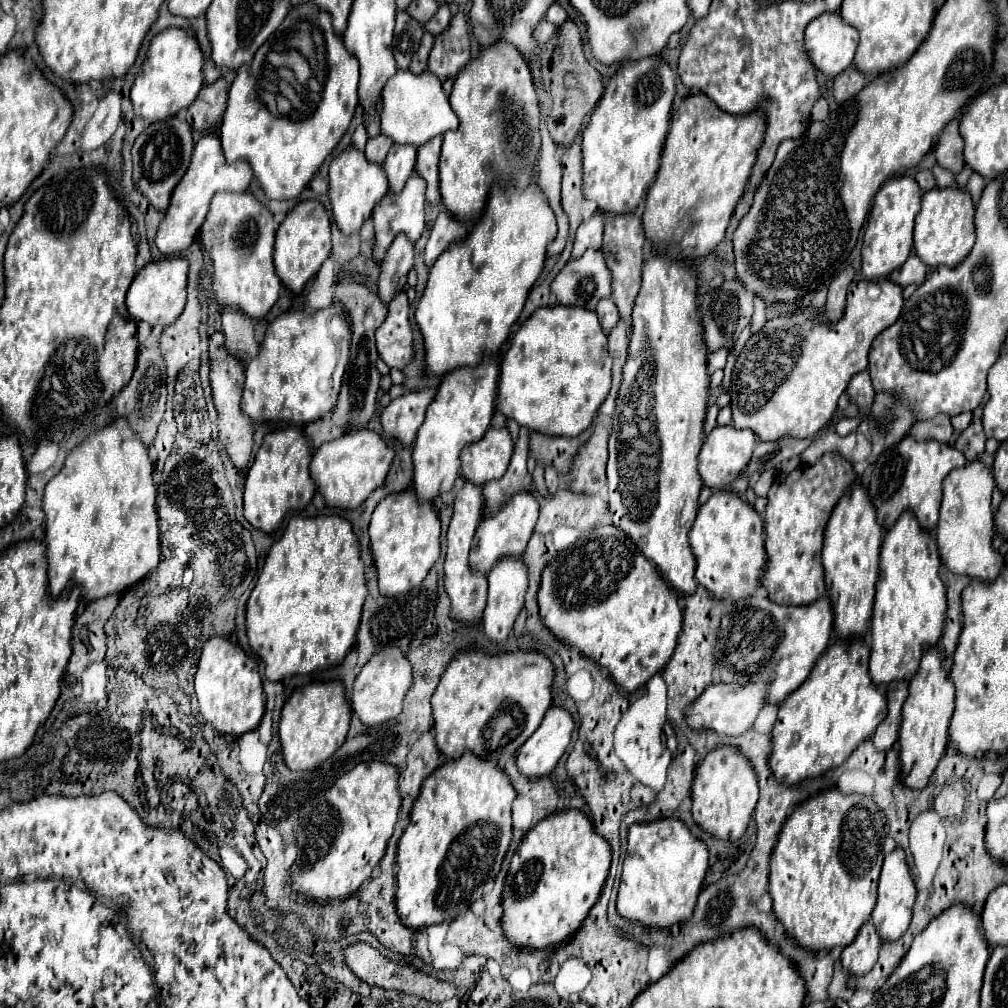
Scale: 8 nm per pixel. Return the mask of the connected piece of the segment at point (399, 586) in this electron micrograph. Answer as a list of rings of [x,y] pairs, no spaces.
[[[400,491],[384,497],[372,513],[368,533],[382,597],[396,597],[418,587],[440,557],[438,513],[432,503],[418,503],[414,491]]]

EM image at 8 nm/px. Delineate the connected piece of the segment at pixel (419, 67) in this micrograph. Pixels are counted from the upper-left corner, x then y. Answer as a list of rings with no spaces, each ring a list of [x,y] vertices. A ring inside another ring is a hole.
[[[426,33],[422,43],[420,43],[420,49],[412,57],[412,63],[410,63],[410,71],[412,73],[424,73],[426,71],[426,67],[428,67],[428,55],[430,55],[432,45],[434,45],[434,35]]]

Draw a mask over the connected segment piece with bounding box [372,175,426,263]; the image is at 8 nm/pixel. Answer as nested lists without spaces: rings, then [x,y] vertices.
[[[412,175],[408,179],[408,185],[402,189],[402,193],[398,193],[396,197],[392,197],[392,193],[386,193],[384,201],[374,209],[374,229],[376,229],[376,243],[374,243],[374,263],[380,263],[384,259],[384,253],[388,251],[388,247],[392,245],[394,237],[398,233],[404,233],[410,243],[416,243],[422,233],[424,233],[424,183],[420,181],[420,177]]]

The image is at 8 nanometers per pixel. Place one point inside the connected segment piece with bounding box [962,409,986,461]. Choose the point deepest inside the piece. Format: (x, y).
(973, 435)

